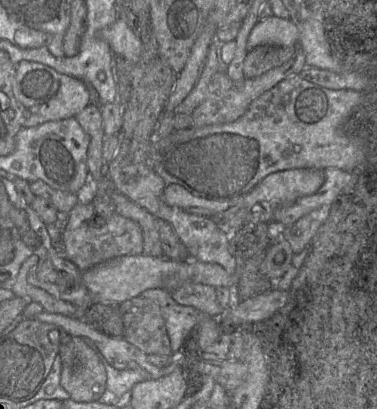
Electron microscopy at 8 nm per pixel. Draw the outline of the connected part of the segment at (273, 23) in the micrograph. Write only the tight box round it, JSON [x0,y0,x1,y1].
[248,16,299,51]

